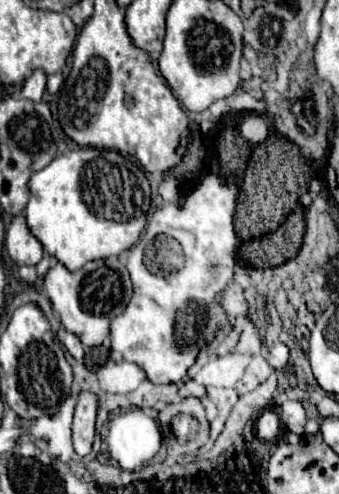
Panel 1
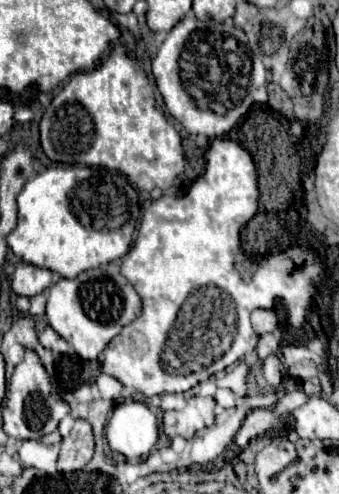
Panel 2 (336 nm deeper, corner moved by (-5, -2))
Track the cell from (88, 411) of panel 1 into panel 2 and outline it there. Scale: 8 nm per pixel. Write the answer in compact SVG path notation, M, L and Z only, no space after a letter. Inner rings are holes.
M76 419L70 435L62 441L58 471L70 473L82 469L94 455L94 435L92 427L84 419Z

